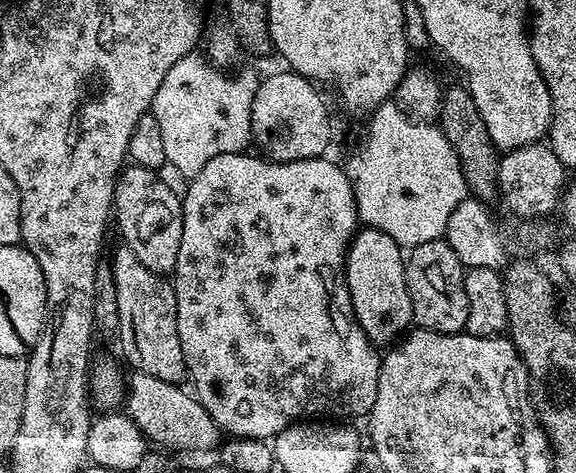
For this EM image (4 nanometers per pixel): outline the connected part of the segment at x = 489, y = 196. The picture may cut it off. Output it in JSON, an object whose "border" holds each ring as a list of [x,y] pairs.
{"border":[[[458,83],[442,92],[439,126],[443,135],[450,141],[455,154],[458,155],[463,175],[466,177],[468,192],[479,201],[493,203],[494,200],[496,202],[499,197],[497,188],[499,150],[494,145],[491,135],[487,135],[483,115],[479,115],[479,107],[475,107],[475,99],[469,94],[464,84]]]}

